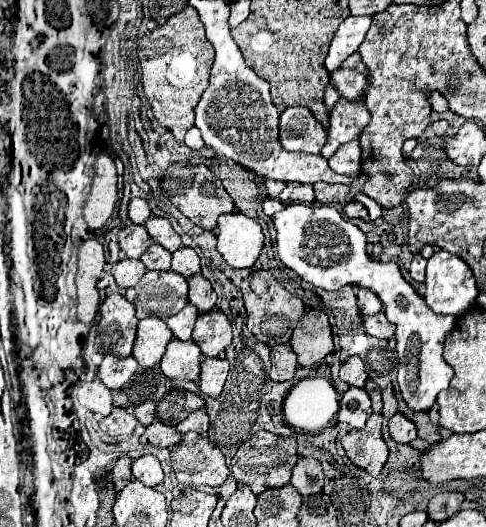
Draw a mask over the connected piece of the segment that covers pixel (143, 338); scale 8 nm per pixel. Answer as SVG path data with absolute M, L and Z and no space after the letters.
M159 318L139 320L137 338L133 346L133 356L141 368L153 368L161 362L167 344L171 342L173 332Z

